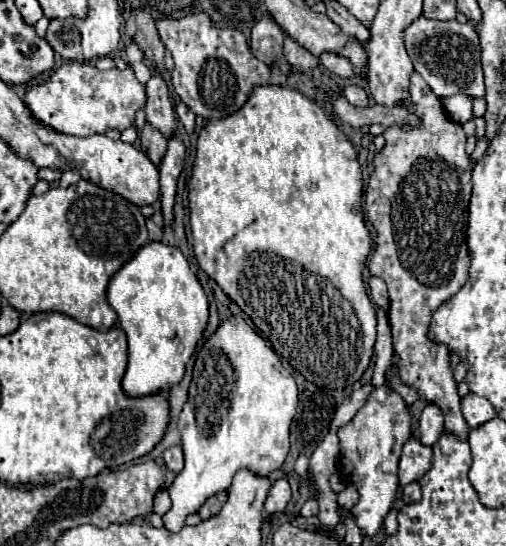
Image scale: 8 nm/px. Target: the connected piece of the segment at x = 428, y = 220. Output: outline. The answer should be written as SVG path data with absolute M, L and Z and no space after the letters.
M410 75L410 97L400 101L412 115L420 119L418 125L392 125L384 131L386 145L374 157L374 171L370 173L366 187L366 215L376 231L376 245L368 257L368 271L386 281L390 293L388 323L392 329L392 349L398 357L398 377L404 385L418 391L420 399L438 405L446 415L446 431L468 439L468 425L460 411L460 397L456 393L456 381L450 369L450 353L444 345L432 343L426 337L432 313L448 301L468 279L468 247L464 225L468 223L468 199L472 193L472 165L464 151L466 135L462 125L448 119L442 101L432 95L428 83L416 75Z

